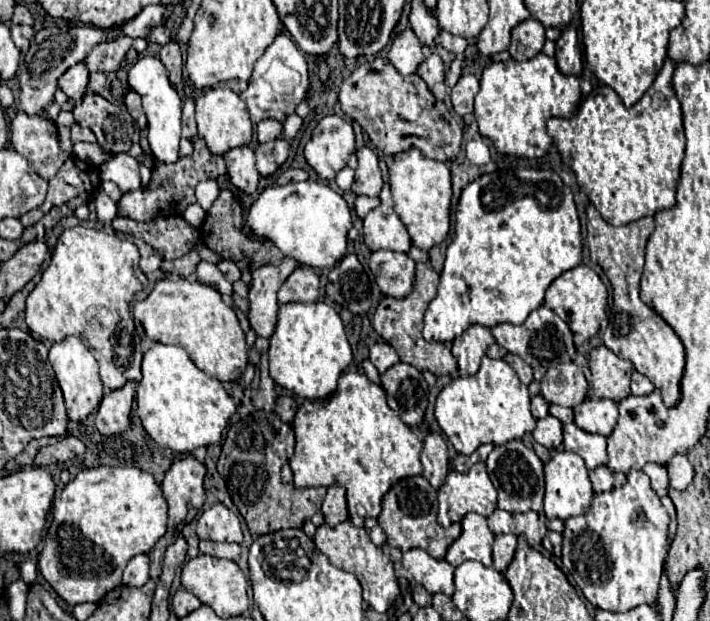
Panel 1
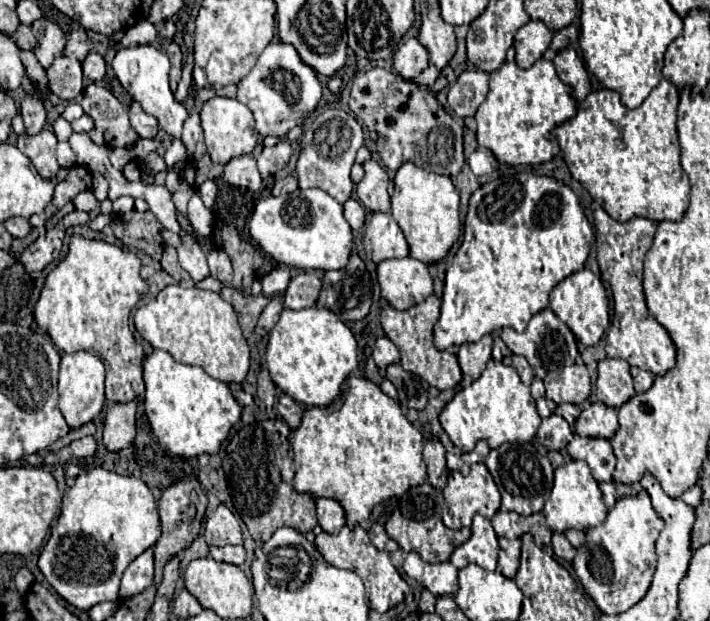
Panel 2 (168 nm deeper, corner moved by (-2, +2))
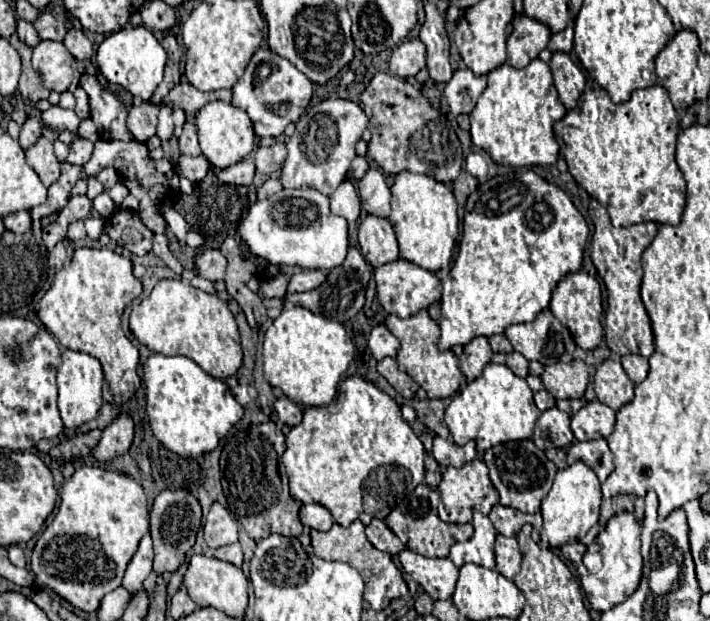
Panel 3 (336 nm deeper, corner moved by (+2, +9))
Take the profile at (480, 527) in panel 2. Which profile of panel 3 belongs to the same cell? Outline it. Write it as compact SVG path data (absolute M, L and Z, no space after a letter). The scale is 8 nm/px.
M476 512L474 520L474 536L466 542L456 542L450 548L450 560L454 562L456 568L472 562L484 568L494 568L494 540L496 540L496 530L488 516Z

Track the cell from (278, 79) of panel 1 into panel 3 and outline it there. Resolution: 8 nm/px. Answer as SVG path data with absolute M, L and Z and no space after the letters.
M260 48L246 66L244 76L234 84L232 94L232 106L244 110L250 116L256 136L278 138L284 134L284 128L290 122L296 122L306 112L306 106L312 98L312 82L288 60Z

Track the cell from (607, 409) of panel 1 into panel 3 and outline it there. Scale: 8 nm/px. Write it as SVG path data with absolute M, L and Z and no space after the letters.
M592 400L572 416L572 432L576 440L608 438L614 430L616 412L606 404Z

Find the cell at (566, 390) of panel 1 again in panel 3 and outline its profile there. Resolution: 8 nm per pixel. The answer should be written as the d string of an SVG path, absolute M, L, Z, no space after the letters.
M582 360L550 364L542 374L544 388L554 398L582 398L588 386L588 378L588 366Z

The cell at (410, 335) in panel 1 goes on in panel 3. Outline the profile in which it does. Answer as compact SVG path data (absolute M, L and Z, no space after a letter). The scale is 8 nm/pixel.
M426 310L418 312L416 316L410 316L406 320L398 316L386 318L386 328L400 340L400 352L398 352L398 368L406 372L420 388L426 390L428 398L450 398L456 394L462 372L460 372L460 360L452 350L440 352L436 342L440 338L438 324L428 316Z

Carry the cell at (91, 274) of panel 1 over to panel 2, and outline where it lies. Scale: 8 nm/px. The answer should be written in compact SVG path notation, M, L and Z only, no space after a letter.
M72 235L68 255L46 277L38 303L34 307L34 321L44 333L50 335L52 343L60 351L66 351L66 353L80 351L80 349L94 351L104 361L106 399L112 403L126 403L144 393L144 379L142 379L144 351L128 327L130 309L148 293L148 283L140 277L140 267L142 267L140 257L128 249L122 249L118 245L98 241L98 239Z

